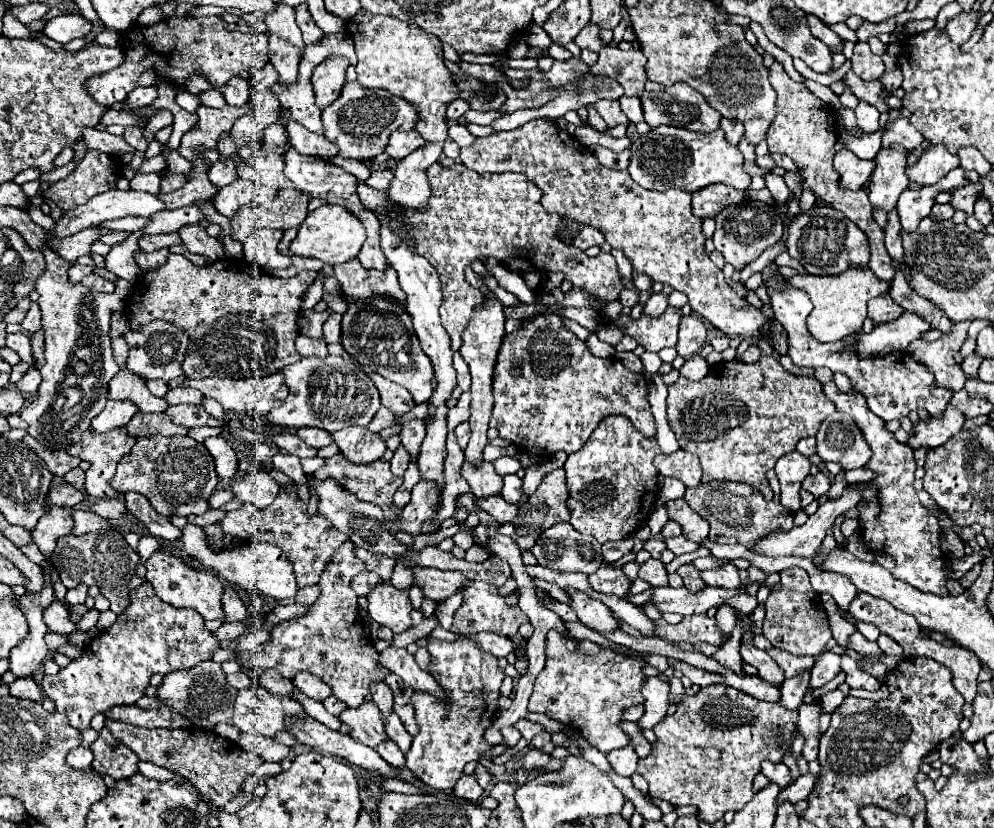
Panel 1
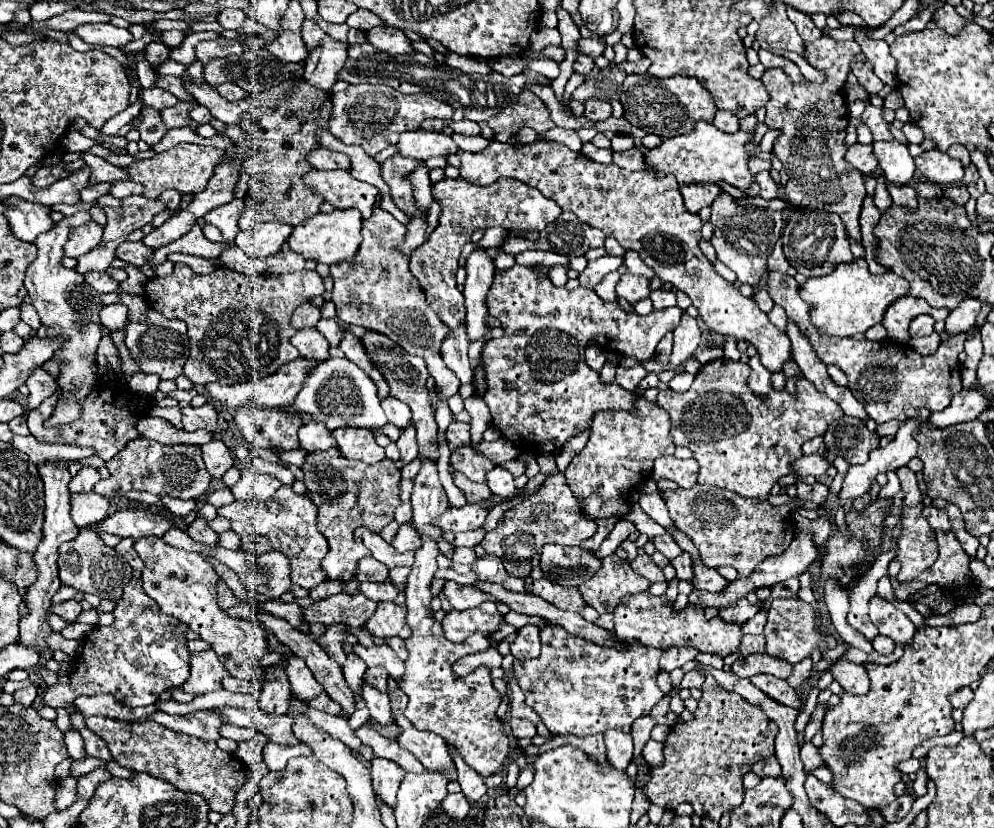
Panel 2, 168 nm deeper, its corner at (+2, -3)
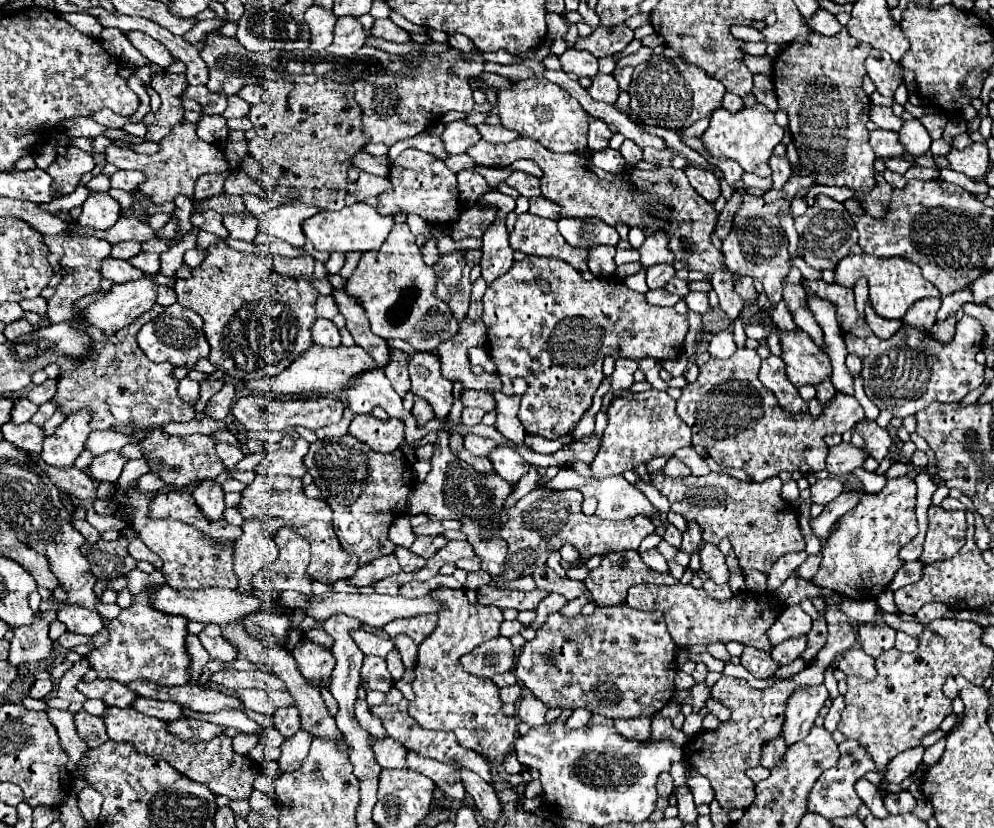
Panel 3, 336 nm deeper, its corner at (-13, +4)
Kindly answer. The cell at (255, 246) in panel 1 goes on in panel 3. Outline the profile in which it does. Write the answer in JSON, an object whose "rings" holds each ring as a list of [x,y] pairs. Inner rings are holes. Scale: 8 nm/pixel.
{"rings":[[[306,204],[276,206],[270,212],[266,212],[264,216],[260,216],[258,232],[272,234],[280,240],[286,240],[294,248],[302,248],[304,246],[302,222],[318,212],[320,212],[320,208],[306,206]]]}

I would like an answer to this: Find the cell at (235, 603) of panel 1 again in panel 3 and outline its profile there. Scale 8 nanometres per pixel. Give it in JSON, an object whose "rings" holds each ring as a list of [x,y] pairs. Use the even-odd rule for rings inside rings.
{"rings":[[[244,520],[242,524],[244,536],[236,540],[236,554],[234,554],[234,572],[238,576],[238,590],[242,594],[252,594],[254,588],[250,584],[252,576],[260,570],[272,564],[278,558],[278,546],[276,542],[264,532],[262,524],[258,520]]]}

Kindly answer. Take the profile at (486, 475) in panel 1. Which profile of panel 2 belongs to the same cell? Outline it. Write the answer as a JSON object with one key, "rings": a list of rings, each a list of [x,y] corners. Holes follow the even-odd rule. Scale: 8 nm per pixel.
{"rings":[[[471,445],[465,447],[457,447],[451,455],[451,465],[461,471],[467,479],[471,481],[479,481],[485,483],[485,475],[489,469],[495,467],[493,461],[489,461],[487,457],[483,457],[479,451],[475,451]]]}

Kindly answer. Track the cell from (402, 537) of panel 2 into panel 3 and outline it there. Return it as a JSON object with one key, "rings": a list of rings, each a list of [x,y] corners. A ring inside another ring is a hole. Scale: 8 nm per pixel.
{"rings":[[[418,536],[416,542],[410,546],[410,550],[422,558],[430,558],[434,552],[438,552],[448,540],[444,536]]]}

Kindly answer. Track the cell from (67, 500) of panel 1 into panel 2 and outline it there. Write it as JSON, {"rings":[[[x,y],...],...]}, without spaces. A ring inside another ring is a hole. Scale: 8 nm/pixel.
{"rings":[[[81,467],[81,471],[69,481],[69,491],[71,493],[81,493],[81,491],[91,491],[93,485],[99,481],[99,471],[93,467]]]}

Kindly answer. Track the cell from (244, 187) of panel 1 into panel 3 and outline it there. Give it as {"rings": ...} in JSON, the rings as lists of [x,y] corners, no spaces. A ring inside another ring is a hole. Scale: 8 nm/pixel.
{"rings":[[[240,212],[240,214],[224,214],[224,226],[230,234],[230,238],[252,242],[256,234],[258,218],[252,212]]]}

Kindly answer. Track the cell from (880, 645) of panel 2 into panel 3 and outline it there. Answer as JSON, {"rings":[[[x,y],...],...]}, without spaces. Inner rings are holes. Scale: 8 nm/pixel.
{"rings":[[[896,632],[896,648],[900,652],[912,652],[912,650],[916,650],[916,646],[918,646],[916,638],[912,638],[912,636],[904,634],[904,632]]]}

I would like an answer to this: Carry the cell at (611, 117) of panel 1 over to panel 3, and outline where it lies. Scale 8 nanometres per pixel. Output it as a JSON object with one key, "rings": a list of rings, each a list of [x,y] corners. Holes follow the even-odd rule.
{"rings":[[[598,72],[594,78],[592,78],[592,86],[588,88],[588,94],[594,98],[594,100],[600,100],[600,102],[606,102],[606,104],[614,104],[618,94],[620,94],[620,88],[618,88],[618,82],[612,74],[602,74]]]}

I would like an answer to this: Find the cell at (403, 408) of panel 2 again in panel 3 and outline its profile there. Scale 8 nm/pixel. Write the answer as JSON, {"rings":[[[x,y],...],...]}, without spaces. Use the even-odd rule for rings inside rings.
{"rings":[[[392,350],[392,364],[384,370],[388,380],[392,382],[392,388],[400,394],[406,396],[410,392],[410,376],[408,376],[408,360],[402,350]]]}

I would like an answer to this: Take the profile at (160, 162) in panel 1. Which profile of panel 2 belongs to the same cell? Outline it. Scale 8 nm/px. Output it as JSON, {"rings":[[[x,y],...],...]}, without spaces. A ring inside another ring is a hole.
{"rings":[[[91,153],[83,155],[83,161],[91,167],[91,177],[89,177],[89,185],[97,185],[97,183],[111,183],[117,179],[127,179],[125,173],[121,173],[119,167],[107,163],[101,157],[95,157]]]}

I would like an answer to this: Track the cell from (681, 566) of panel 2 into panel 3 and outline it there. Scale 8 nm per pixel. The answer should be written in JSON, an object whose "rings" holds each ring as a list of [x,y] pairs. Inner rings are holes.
{"rings":[[[688,524],[688,530],[684,532],[682,536],[682,552],[686,554],[694,554],[700,550],[700,544],[702,544],[702,536],[700,536],[700,528],[696,528],[696,524]]]}

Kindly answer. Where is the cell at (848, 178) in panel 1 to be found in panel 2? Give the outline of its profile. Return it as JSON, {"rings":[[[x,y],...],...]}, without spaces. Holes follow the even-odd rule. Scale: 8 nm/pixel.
{"rings":[[[855,143],[847,149],[847,155],[845,155],[845,161],[851,163],[853,167],[857,167],[863,175],[871,175],[877,167],[877,159],[873,155],[873,145],[861,145],[861,143]]]}

